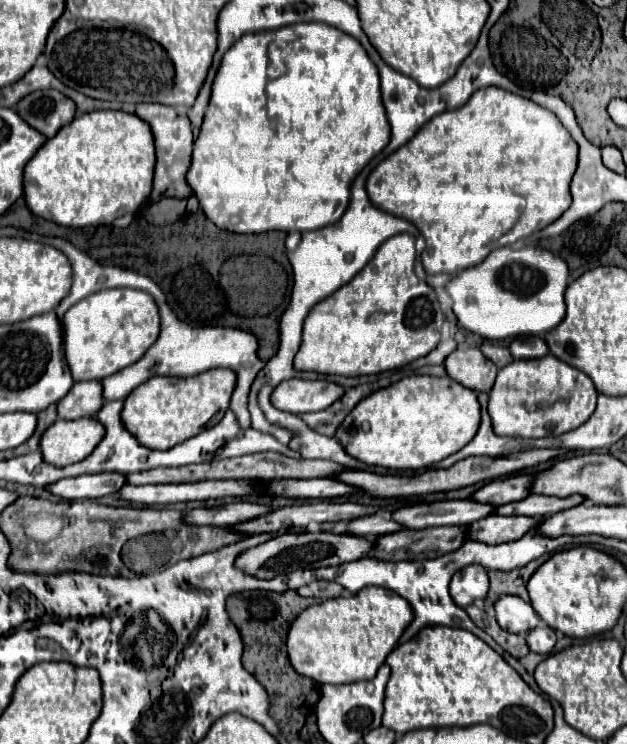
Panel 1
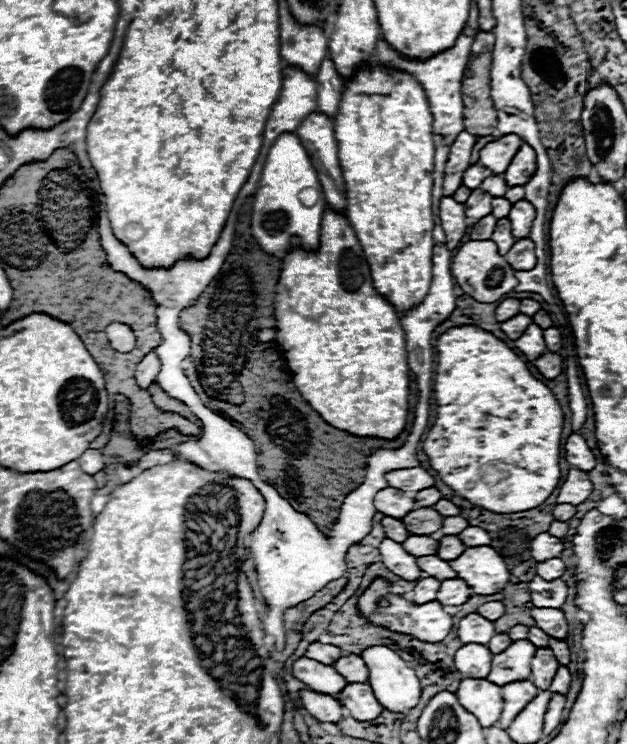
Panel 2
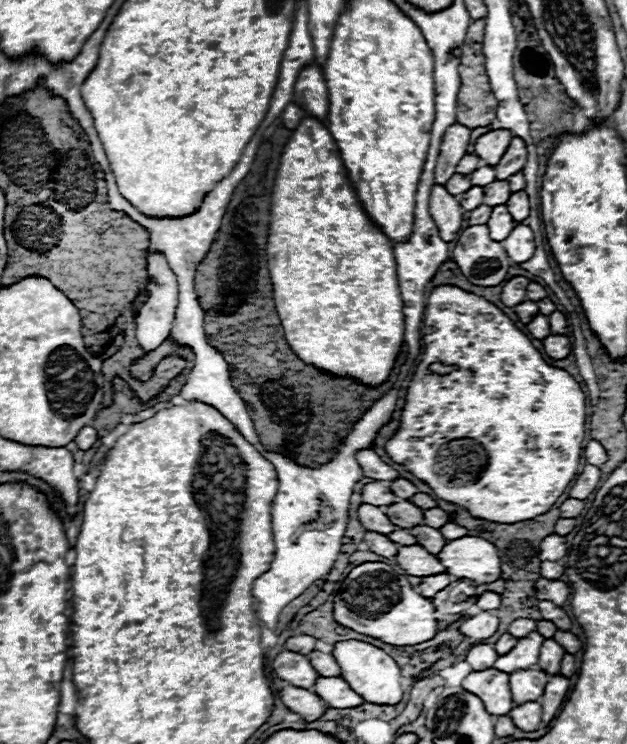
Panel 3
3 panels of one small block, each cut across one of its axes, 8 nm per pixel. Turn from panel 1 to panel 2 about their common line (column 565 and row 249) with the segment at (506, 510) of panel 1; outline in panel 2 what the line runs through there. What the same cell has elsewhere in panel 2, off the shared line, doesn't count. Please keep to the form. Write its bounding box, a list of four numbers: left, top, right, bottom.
[492,218,516,256]

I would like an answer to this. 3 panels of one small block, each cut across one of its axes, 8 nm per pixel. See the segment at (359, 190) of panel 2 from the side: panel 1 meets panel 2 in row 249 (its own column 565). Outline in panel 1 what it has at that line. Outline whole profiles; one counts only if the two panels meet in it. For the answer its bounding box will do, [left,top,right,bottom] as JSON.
[488,354,598,438]

